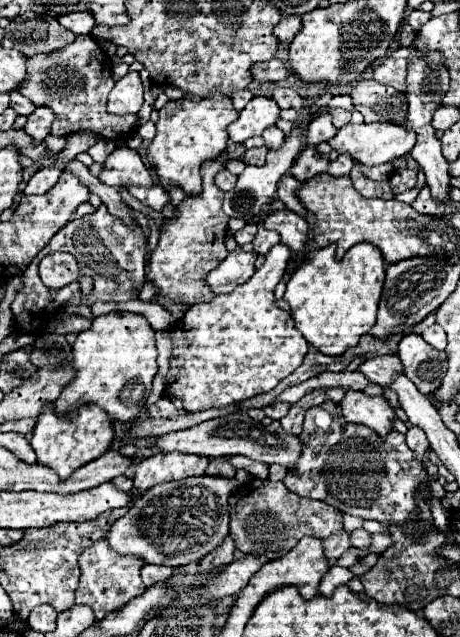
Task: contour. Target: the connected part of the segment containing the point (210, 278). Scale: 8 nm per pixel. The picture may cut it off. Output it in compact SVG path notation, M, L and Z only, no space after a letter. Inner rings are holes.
M243 250L231 252L215 270L207 274L205 282L211 288L211 292L215 294L231 292L239 284L247 282L255 272L255 266L253 266L255 258L257 258L255 252L243 252Z

